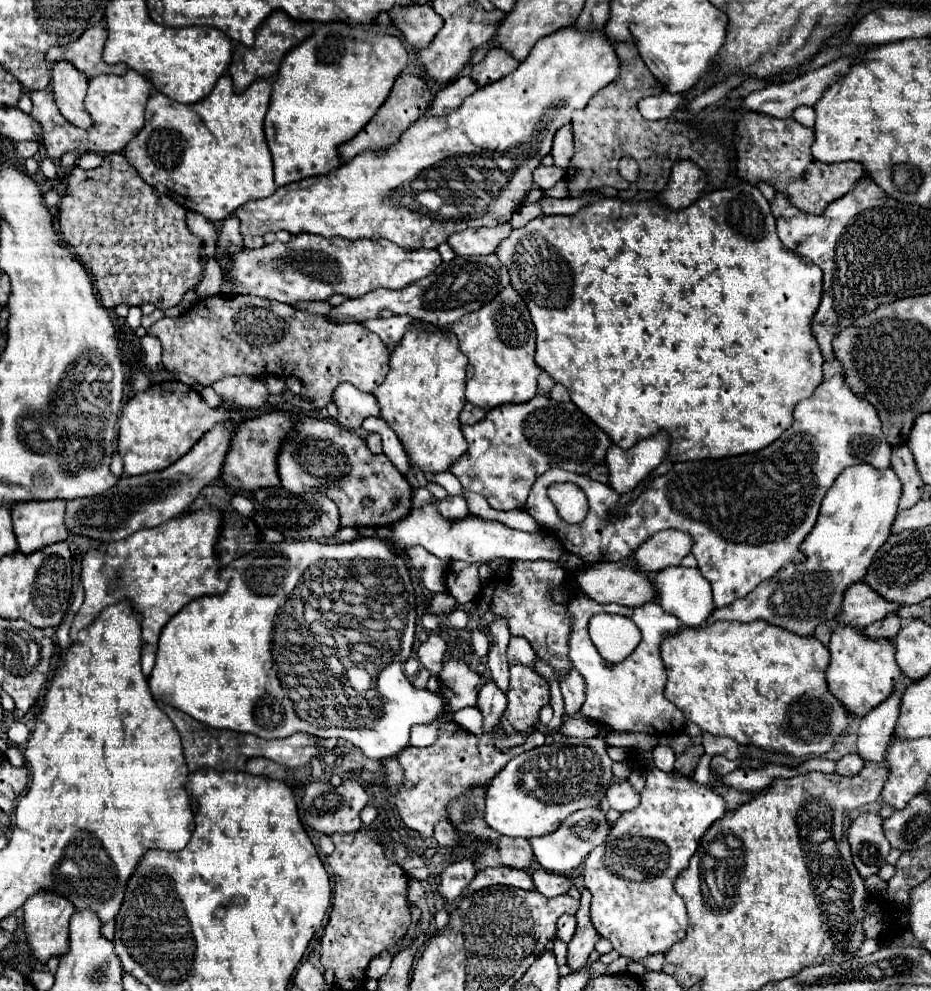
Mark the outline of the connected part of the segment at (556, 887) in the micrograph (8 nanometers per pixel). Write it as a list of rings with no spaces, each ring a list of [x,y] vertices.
[[[538,868],[534,870],[532,874],[532,882],[534,882],[534,888],[544,894],[544,896],[558,896],[558,894],[566,894],[570,888],[572,888],[572,880],[566,878],[566,876],[560,876],[560,874],[552,874],[544,868]]]

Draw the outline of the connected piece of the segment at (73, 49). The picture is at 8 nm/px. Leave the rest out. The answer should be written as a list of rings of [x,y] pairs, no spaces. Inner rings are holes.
[[[90,28],[86,30],[76,42],[62,46],[62,48],[52,48],[46,53],[48,62],[58,62],[58,60],[68,60],[72,62],[86,78],[94,78],[100,74],[116,74],[116,76],[124,76],[126,74],[126,64],[116,64],[110,66],[102,60],[102,50],[104,50],[104,42],[106,42],[108,34],[104,28]]]

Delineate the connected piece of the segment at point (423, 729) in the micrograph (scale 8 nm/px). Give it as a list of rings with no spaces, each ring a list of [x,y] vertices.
[[[446,714],[444,720],[438,720],[438,722],[430,724],[430,726],[412,726],[412,730],[410,730],[410,744],[412,746],[418,746],[418,748],[424,748],[424,746],[434,744],[434,740],[438,738],[440,724],[442,722],[448,722],[448,720],[452,720],[450,714]]]

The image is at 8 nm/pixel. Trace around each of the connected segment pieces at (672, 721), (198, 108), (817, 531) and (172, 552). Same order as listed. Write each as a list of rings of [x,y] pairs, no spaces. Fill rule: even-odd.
[[[574,598],[568,604],[568,614],[572,616],[572,632],[570,632],[570,660],[578,674],[586,682],[586,702],[582,706],[582,714],[598,724],[610,726],[616,732],[646,732],[652,736],[676,734],[684,728],[684,714],[664,696],[666,684],[666,668],[660,658],[660,640],[670,632],[680,628],[680,622],[662,610],[658,602],[644,604],[640,608],[626,608],[618,604],[598,604],[590,598]],[[594,614],[622,614],[628,616],[642,632],[642,642],[638,648],[624,660],[614,664],[612,668],[604,666],[598,650],[594,648],[588,636],[588,620]]]
[[[230,76],[218,78],[212,92],[198,104],[178,104],[172,102],[168,96],[154,92],[146,104],[144,128],[132,138],[124,154],[146,184],[170,196],[172,200],[176,200],[176,204],[182,204],[186,210],[198,212],[212,222],[224,220],[238,206],[250,200],[268,198],[276,190],[272,178],[272,156],[264,140],[262,128],[270,104],[270,92],[272,84],[268,80],[256,80],[246,92],[234,94]]]
[[[854,466],[854,468],[846,468],[836,482],[832,484],[832,488],[826,492],[822,506],[820,506],[820,514],[818,514],[818,522],[812,528],[812,532],[804,538],[804,542],[800,544],[800,552],[804,554],[804,562],[788,562],[780,568],[778,574],[774,574],[770,580],[760,582],[750,594],[746,594],[740,600],[734,600],[732,604],[724,606],[724,608],[716,608],[712,612],[712,616],[706,620],[706,624],[718,622],[718,620],[736,620],[736,622],[754,622],[754,620],[764,620],[772,626],[784,628],[788,632],[794,632],[798,636],[814,636],[814,628],[820,624],[828,624],[832,622],[842,606],[842,596],[846,592],[846,588],[854,582],[864,580],[868,566],[872,564],[872,558],[876,554],[876,550],[886,542],[888,534],[890,534],[890,526],[898,514],[898,500],[900,500],[900,492],[902,492],[902,484],[898,480],[898,476],[894,474],[892,468],[886,470],[876,470],[870,466]]]
[[[194,512],[194,516],[172,518],[162,526],[138,530],[122,542],[110,542],[90,550],[82,560],[84,604],[72,622],[70,642],[74,642],[76,634],[92,624],[106,606],[128,600],[142,616],[142,672],[148,678],[160,632],[168,620],[188,602],[206,594],[222,594],[226,588],[226,584],[218,580],[214,540],[218,540],[218,516],[214,516],[214,512]]]

